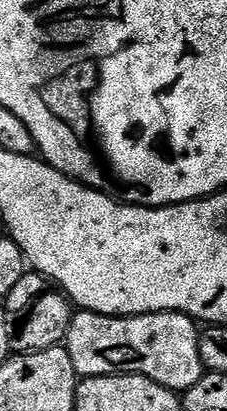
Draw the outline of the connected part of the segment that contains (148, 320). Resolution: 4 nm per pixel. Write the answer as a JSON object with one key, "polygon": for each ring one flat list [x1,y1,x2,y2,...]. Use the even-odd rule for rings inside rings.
{"polygon":[[78,310,69,322,63,346,78,376,146,375,167,389,184,393,206,374,199,353,200,340,198,324,182,311,116,316]]}

